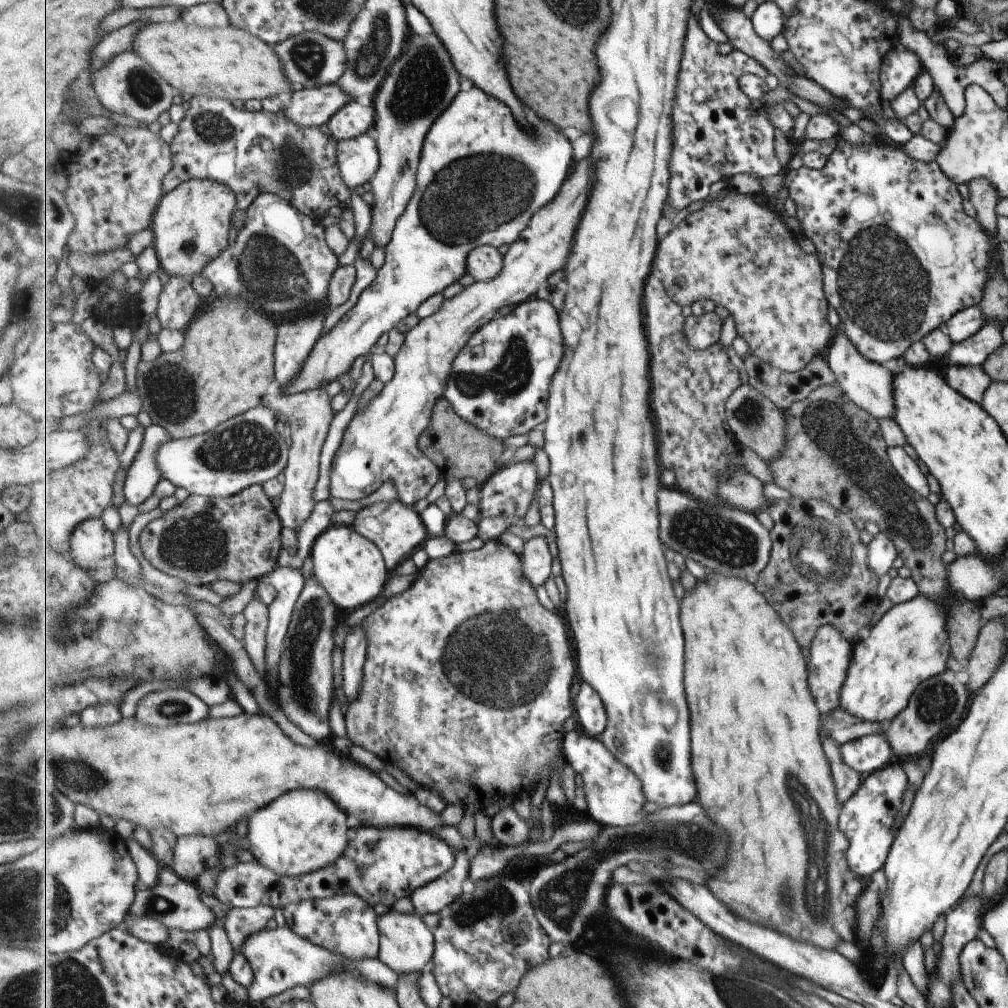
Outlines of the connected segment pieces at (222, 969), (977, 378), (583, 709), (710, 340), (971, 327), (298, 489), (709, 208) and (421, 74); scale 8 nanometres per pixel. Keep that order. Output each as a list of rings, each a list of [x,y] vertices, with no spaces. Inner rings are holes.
[[[219,914],[215,926],[208,928],[211,938],[211,951],[214,955],[213,968],[220,976],[230,974],[230,964],[235,960],[235,948],[225,928],[226,916]]]
[[[949,366],[945,380],[949,388],[979,405],[981,394],[992,380],[982,366]]]
[[[583,684],[575,700],[575,710],[579,719],[578,729],[586,735],[599,738],[607,726],[607,714],[597,690],[589,684]]]
[[[714,310],[703,316],[693,314],[687,317],[686,338],[691,342],[693,348],[705,350],[719,342],[721,338],[721,325],[724,323],[721,316]]]
[[[971,305],[959,310],[942,325],[951,344],[963,342],[973,336],[984,324],[984,317],[978,305]]]
[[[324,388],[293,396],[281,396],[277,389],[270,390],[261,400],[261,406],[278,412],[286,417],[290,428],[290,459],[284,472],[284,491],[277,507],[283,526],[299,532],[303,520],[309,520],[317,502],[315,488],[319,482],[319,460],[323,448],[327,448],[327,436],[331,436],[331,422],[337,414],[331,408],[331,399]]]
[[[735,190],[724,198],[715,198],[715,200],[707,200],[698,211],[688,215],[667,235],[665,240],[659,242],[659,256],[655,258],[655,270],[659,270],[660,276],[664,282],[666,291],[674,299],[678,305],[692,307],[695,303],[703,300],[715,300],[718,306],[725,306],[729,310],[730,315],[737,322],[738,334],[746,340],[750,350],[755,352],[761,360],[768,362],[771,366],[796,373],[802,371],[816,355],[825,355],[829,350],[830,343],[833,342],[832,326],[827,324],[825,316],[827,316],[827,300],[823,294],[821,265],[817,262],[815,253],[804,253],[801,244],[797,242],[797,236],[789,226],[785,224],[785,220],[773,212],[767,204],[757,202],[753,196],[743,196]]]
[[[437,34],[429,36],[415,36],[411,38],[409,46],[404,47],[402,55],[392,63],[388,75],[380,86],[379,92],[372,99],[376,110],[376,123],[374,129],[378,133],[377,144],[381,156],[381,166],[371,180],[374,203],[371,205],[371,234],[375,246],[387,246],[391,242],[392,234],[401,214],[407,210],[415,190],[417,190],[417,170],[419,170],[419,158],[423,152],[423,142],[427,132],[436,124],[436,121],[451,106],[455,96],[461,92],[461,74],[455,68],[451,54],[447,52],[447,46],[439,40]]]

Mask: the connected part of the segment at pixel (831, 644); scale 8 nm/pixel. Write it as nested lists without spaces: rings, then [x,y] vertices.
[[[824,624],[815,630],[809,647],[807,668],[811,668],[811,692],[815,692],[815,700],[819,700],[819,712],[823,714],[837,706],[837,692],[841,688],[841,682],[845,680],[849,656],[851,656],[849,641],[837,628],[831,624]]]

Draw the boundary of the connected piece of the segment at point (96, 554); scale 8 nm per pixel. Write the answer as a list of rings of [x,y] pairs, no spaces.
[[[103,518],[87,520],[76,528],[68,549],[77,562],[97,566],[101,560],[113,559],[114,533],[106,529]]]

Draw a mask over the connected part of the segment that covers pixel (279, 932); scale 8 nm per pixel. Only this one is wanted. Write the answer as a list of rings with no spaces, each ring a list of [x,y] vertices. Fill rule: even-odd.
[[[291,927],[263,929],[261,932],[253,934],[247,938],[239,954],[243,954],[247,958],[254,970],[255,982],[250,989],[250,999],[252,1000],[262,1001],[275,994],[281,994],[285,990],[297,988],[297,986],[309,987],[329,974],[349,972],[349,974],[359,976],[371,984],[379,984],[379,986],[391,988],[391,990],[398,988],[399,980],[402,978],[402,975],[395,972],[395,969],[392,969],[380,958],[351,960],[351,958],[331,952],[327,948],[321,948],[310,940],[305,940],[299,936],[299,933],[293,932]]]

